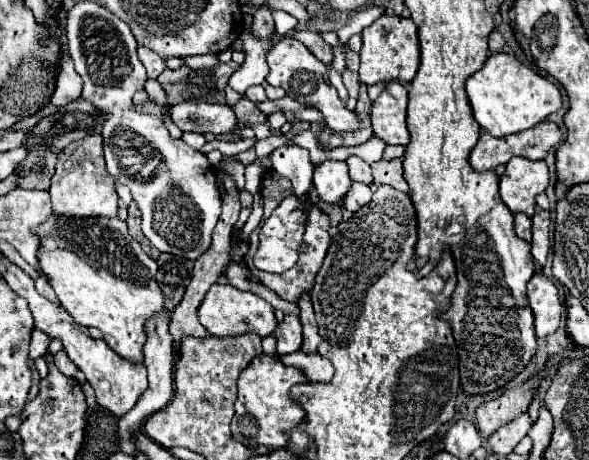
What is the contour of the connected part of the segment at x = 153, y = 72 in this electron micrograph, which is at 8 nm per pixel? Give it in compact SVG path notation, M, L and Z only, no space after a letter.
M140 46L138 48L138 58L142 60L142 64L148 70L148 78L158 78L164 70L166 70L166 60L160 58L156 52L150 52L148 48Z

